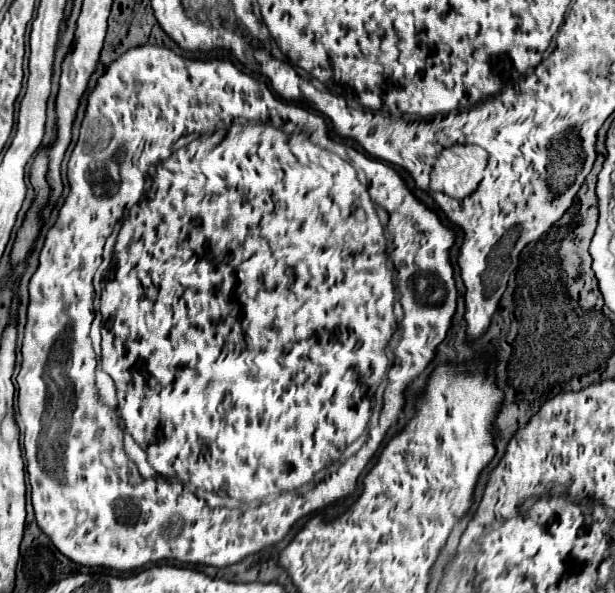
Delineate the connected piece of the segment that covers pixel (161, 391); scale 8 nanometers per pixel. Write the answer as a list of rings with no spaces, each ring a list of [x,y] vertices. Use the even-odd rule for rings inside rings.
[[[145,44],[145,46],[137,46],[137,48],[131,48],[131,50],[127,50],[127,52],[125,52],[125,54],[123,54],[123,56],[119,56],[119,58],[117,58],[117,60],[115,60],[115,62],[113,62],[113,64],[111,64],[111,66],[109,66],[109,68],[107,68],[107,72],[105,72],[105,74],[103,74],[103,76],[101,76],[101,78],[99,78],[99,82],[97,82],[97,86],[95,86],[95,90],[93,90],[93,92],[91,92],[91,94],[89,94],[89,100],[87,100],[87,114],[85,114],[85,120],[83,120],[83,124],[81,124],[81,134],[79,134],[79,140],[77,140],[77,146],[75,146],[75,148],[73,148],[73,152],[71,152],[71,158],[69,158],[69,170],[67,170],[67,178],[69,178],[69,196],[67,196],[67,200],[65,200],[65,204],[63,204],[63,206],[61,206],[61,210],[59,210],[59,218],[57,218],[57,222],[55,222],[55,226],[53,226],[53,228],[51,228],[51,230],[49,230],[49,232],[47,232],[47,238],[45,238],[45,244],[43,244],[43,248],[41,248],[41,254],[39,254],[39,268],[37,268],[37,272],[35,272],[35,274],[33,274],[33,278],[31,278],[31,282],[29,282],[29,310],[27,310],[27,324],[25,324],[25,338],[23,338],[23,346],[21,346],[21,354],[23,354],[23,364],[21,364],[21,372],[19,372],[19,374],[17,374],[17,384],[19,384],[19,420],[21,420],[21,428],[23,428],[23,436],[25,436],[25,442],[23,442],[23,446],[25,446],[25,464],[27,464],[27,474],[29,474],[29,484],[31,484],[31,502],[33,502],[33,510],[35,510],[35,520],[37,520],[37,524],[39,524],[39,528],[41,528],[41,530],[43,530],[43,532],[45,532],[45,534],[47,534],[47,536],[49,536],[49,538],[51,538],[51,542],[53,542],[53,544],[55,544],[55,546],[57,546],[57,550],[59,550],[59,552],[61,552],[61,554],[65,554],[65,556],[67,556],[67,558],[69,558],[69,560],[73,560],[73,562],[77,562],[77,564],[87,564],[87,566],[105,566],[105,568],[113,568],[113,570],[121,570],[121,572],[125,572],[125,570],[137,570],[137,568],[143,568],[143,566],[145,566],[145,564],[157,564],[157,562],[161,562],[161,560],[179,560],[179,562],[191,562],[191,564],[209,564],[209,566],[217,566],[217,568],[221,568],[221,566],[229,566],[229,564],[235,564],[235,562],[239,562],[239,560],[243,560],[243,558],[245,558],[245,556],[247,556],[247,554],[253,554],[253,552],[259,552],[259,550],[261,550],[261,548],[265,548],[265,546],[271,546],[271,544],[275,544],[275,542],[279,542],[279,540],[281,540],[281,538],[283,538],[283,536],[285,536],[285,534],[287,534],[287,532],[289,532],[289,530],[291,530],[291,526],[293,526],[293,524],[295,524],[295,522],[297,522],[297,520],[299,520],[299,518],[303,518],[303,516],[307,516],[307,514],[311,514],[311,512],[317,512],[317,510],[323,510],[323,506],[327,506],[327,504],[333,504],[333,502],[337,502],[337,500],[343,500],[343,498],[347,498],[347,496],[351,496],[351,494],[353,494],[353,492],[355,492],[355,484],[357,484],[357,478],[359,478],[359,474],[361,474],[361,472],[363,472],[363,468],[365,468],[365,466],[367,466],[367,462],[369,462],[369,460],[371,460],[371,456],[373,456],[373,454],[375,454],[375,452],[377,452],[377,448],[379,448],[379,444],[381,444],[381,440],[383,440],[383,436],[385,436],[385,432],[387,432],[387,430],[389,430],[389,426],[391,426],[391,424],[393,424],[393,422],[397,422],[397,420],[399,420],[399,412],[401,412],[401,408],[403,408],[403,390],[405,390],[405,386],[407,386],[407,384],[409,384],[409,382],[411,382],[411,380],[413,380],[413,378],[417,378],[417,376],[419,376],[419,374],[421,374],[421,372],[423,372],[423,370],[425,370],[425,366],[427,366],[427,364],[429,364],[429,362],[431,362],[431,358],[433,358],[433,354],[435,354],[435,348],[437,348],[437,346],[439,346],[439,344],[441,344],[441,342],[443,342],[443,338],[445,338],[445,334],[447,334],[447,330],[449,330],[449,324],[451,324],[451,318],[453,318],[453,314],[455,314],[455,302],[457,302],[457,290],[455,290],[455,280],[453,280],[453,266],[451,266],[451,262],[449,262],[449,248],[451,248],[451,246],[453,246],[453,238],[455,238],[455,234],[453,234],[453,230],[451,230],[451,228],[447,228],[447,226],[443,226],[443,224],[441,224],[441,220],[439,220],[439,216],[437,216],[437,214],[435,214],[435,212],[433,212],[433,210],[429,210],[429,208],[427,208],[427,206],[425,206],[425,204],[421,204],[421,202],[419,202],[419,200],[417,200],[417,198],[415,198],[415,196],[413,196],[413,192],[411,192],[411,190],[409,190],[409,188],[407,188],[407,186],[405,186],[405,182],[403,182],[403,180],[401,180],[401,178],[399,178],[399,174],[397,174],[397,172],[396,172],[396,171],[395,171],[395,170],[394,170],[394,169],[393,169],[393,168],[392,168],[392,167],[391,167],[391,168],[390,168],[390,167],[388,167],[388,166],[389,166],[389,165],[387,165],[387,164],[386,164],[386,163],[385,163],[385,162],[382,162],[382,161],[379,161],[379,160],[375,160],[375,158],[369,158],[369,156],[363,156],[363,154],[361,154],[361,152],[357,152],[357,150],[351,150],[351,148],[347,148],[347,146],[343,146],[343,144],[335,144],[335,142],[333,142],[333,140],[331,140],[331,138],[329,138],[329,136],[327,136],[327,126],[325,126],[325,120],[323,120],[323,118],[321,118],[321,116],[319,116],[319,114],[315,114],[315,112],[307,112],[307,110],[303,110],[303,108],[299,108],[299,106],[293,106],[293,104],[285,104],[285,102],[281,102],[281,100],[279,100],[279,98],[277,98],[277,96],[275,96],[275,94],[271,94],[271,90],[269,90],[269,88],[267,88],[267,86],[265,86],[265,84],[263,84],[263,82],[257,82],[257,80],[253,80],[253,78],[251,78],[251,76],[247,76],[247,74],[245,74],[245,72],[241,72],[241,70],[239,70],[239,68],[237,68],[237,66],[235,66],[235,64],[233,64],[233,62],[231,62],[231,60],[207,60],[207,62],[203,62],[203,60],[185,60],[185,58],[181,58],[181,56],[177,56],[177,54],[175,54],[175,52],[173,52],[173,50],[169,50],[169,48],[163,48],[163,46],[149,46],[149,44]],[[275,116],[279,116],[279,118],[281,118],[281,120],[283,120],[283,122],[293,122],[293,124],[295,124],[295,126],[297,126],[297,128],[299,128],[299,130],[301,130],[301,134],[283,134],[283,132],[281,132],[281,128],[273,128],[273,126],[269,126],[269,124],[267,124],[267,122],[269,122],[269,120],[273,120],[273,118],[275,118]],[[179,138],[187,138],[187,140],[183,140],[183,142],[185,142],[185,144],[183,144],[183,146],[179,146],[179,144],[177,144],[177,140],[179,140]],[[113,160],[117,160],[117,166],[119,166],[119,186],[117,186],[117,188],[115,188],[115,190],[113,190]],[[141,176],[149,176],[149,178],[145,178],[145,184],[141,184],[141,182],[139,182],[139,178],[141,178]],[[357,178],[359,178],[359,180],[365,180],[365,182],[367,182],[367,186],[369,186],[369,188],[373,188],[373,194],[377,194],[377,196],[383,196],[383,198],[379,198],[379,200],[377,200],[377,204],[379,204],[379,206],[381,206],[381,208],[385,208],[385,212],[387,212],[387,216],[389,216],[389,222],[387,222],[387,226],[385,226],[385,230],[387,230],[387,234],[389,234],[389,236],[391,236],[391,238],[389,238],[389,244],[387,244],[387,240],[385,240],[385,236],[383,236],[383,224],[381,224],[381,222],[379,222],[379,216],[377,216],[377,212],[375,212],[375,208],[373,208],[373,202],[371,202],[371,198],[369,198],[369,194],[367,194],[367,188],[365,188],[365,186],[363,186],[363,184],[361,184],[361,182],[359,182],[359,180],[357,180]],[[129,189],[131,189],[131,190],[130,190],[130,191],[131,191],[131,192],[130,192],[130,194],[136,194],[136,192],[137,192],[137,196],[139,196],[139,194],[141,194],[141,192],[143,192],[143,196],[139,196],[139,204],[135,204],[135,208],[131,208],[131,210],[129,210],[129,216],[127,216],[127,220],[125,220],[125,222],[123,222],[123,226],[121,226],[121,222],[119,222],[119,220],[121,220],[121,218],[123,218],[123,214],[125,214],[125,206],[129,206],[129,198],[127,198],[127,196],[125,196],[125,192],[127,192],[127,190],[128,190],[128,191],[129,191]],[[385,244],[387,244],[387,246],[389,246],[389,260],[397,260],[397,262],[395,262],[395,280],[393,280],[393,268],[391,268],[391,266],[387,266],[387,248],[385,248]],[[101,262],[103,262],[103,263],[106,263],[106,262],[111,262],[111,270],[109,270],[109,274],[107,274],[107,276],[105,276],[105,278],[103,278],[103,316],[102,316],[102,314],[101,314],[101,312],[100,312],[100,298],[101,298],[101,296],[100,296],[100,293],[101,293],[101,291],[102,291],[102,287],[101,287],[101,282],[102,282],[102,278],[97,278],[97,277],[96,277],[96,273],[95,273],[95,270],[97,270],[97,268],[99,268],[99,264],[101,264]],[[395,298],[397,298],[397,300],[399,300],[399,302],[401,302],[401,308],[403,308],[403,320],[401,320],[401,328],[403,328],[403,334],[401,334],[401,340],[399,340],[399,344],[397,344],[397,346],[395,346],[395,350],[393,350],[393,360],[391,360],[391,372],[387,372],[387,368],[389,368],[389,356],[387,356],[387,346],[389,346],[389,342],[391,342],[391,336],[393,336],[393,332],[395,332],[395,326],[397,326],[397,320],[395,320],[395,316],[393,316],[393,302],[395,302]],[[57,364],[69,364],[69,374],[57,374]],[[385,374],[387,374],[387,380],[389,380],[389,386],[387,386],[387,390],[385,390],[385,395],[384,395],[384,400],[383,400],[383,403],[382,403],[382,408],[381,408],[381,412],[380,412],[380,414],[379,414],[379,424],[377,424],[377,425],[376,425],[376,426],[375,426],[375,427],[370,427],[370,428],[369,428],[369,430],[368,430],[368,434],[367,434],[367,440],[365,440],[365,442],[363,442],[363,446],[361,446],[361,448],[359,448],[359,450],[357,450],[357,452],[355,452],[355,454],[353,454],[353,456],[351,456],[351,458],[347,458],[347,460],[345,460],[345,462],[339,462],[339,464],[337,464],[337,466],[333,466],[333,464],[335,464],[335,462],[337,462],[337,460],[339,460],[339,456],[341,456],[341,450],[345,450],[345,448],[347,448],[347,446],[349,446],[349,444],[351,444],[351,442],[353,442],[353,440],[357,440],[357,438],[359,438],[359,436],[361,436],[361,434],[363,434],[363,430],[365,430],[365,428],[367,428],[367,424],[369,424],[369,416],[371,416],[371,410],[373,410],[373,404],[375,404],[375,402],[373,402],[373,392],[375,392],[375,388],[377,388],[377,386],[379,386],[379,384],[381,384],[381,382],[383,382],[383,380],[385,380]],[[99,394],[101,394],[101,400],[103,400],[103,402],[105,402],[105,404],[109,404],[109,406],[111,406],[111,408],[117,408],[117,398],[119,398],[119,410],[117,410],[117,414],[119,414],[119,416],[123,416],[123,420],[125,420],[125,428],[127,428],[127,432],[129,432],[129,434],[127,434],[127,432],[125,432],[125,452],[127,452],[127,456],[129,456],[129,458],[131,458],[131,460],[133,460],[133,462],[135,462],[135,464],[137,464],[137,468],[139,468],[139,470],[137,470],[137,468],[119,468],[119,470],[109,470],[109,468],[105,468],[105,466],[103,466],[103,464],[101,464],[101,460],[99,460],[99,452],[101,452],[101,450],[99,450],[99,448],[101,448],[101,446],[99,446],[99,444],[97,444],[97,438],[95,438],[95,432],[97,432],[97,430],[95,430],[95,420],[93,420],[93,414],[95,414],[95,412],[97,412],[97,408],[99,408],[99,404],[101,404],[101,400],[99,400]],[[41,442],[43,442],[43,444],[61,444],[61,446],[59,446],[59,448],[57,448],[57,452],[51,452],[51,448],[41,448]],[[331,466],[333,466],[333,468],[335,468],[335,470],[331,470],[331,472],[327,472],[327,474],[325,474],[325,476],[323,476],[323,480],[321,480],[321,482],[317,482],[317,484],[315,484],[315,486],[313,486],[313,488],[309,488],[309,490],[307,490],[307,486],[305,486],[305,488],[303,488],[303,492],[289,492],[289,490],[297,490],[297,488],[301,488],[301,486],[303,486],[303,484],[309,484],[309,482],[311,482],[311,478],[313,478],[313,476],[315,476],[315,474],[317,474],[317,472],[319,472],[319,470],[325,470],[325,468],[331,468]],[[171,472],[173,472],[173,474],[177,474],[177,472],[179,472],[179,474],[187,474],[187,478],[197,478],[197,480],[193,480],[193,482],[191,482],[191,480],[185,480],[185,482],[183,482],[183,484],[193,484],[193,486],[195,486],[195,488],[201,488],[201,490],[211,490],[211,492],[217,492],[217,494],[227,494],[227,496],[231,496],[231,498],[235,498],[235,500],[237,500],[237,502],[239,502],[239,504],[249,504],[249,506],[253,506],[253,504],[261,504],[261,500],[263,500],[263,498],[265,498],[265,496],[267,496],[267,494],[277,494],[277,492],[283,492],[283,496],[279,496],[279,498],[275,498],[275,500],[271,500],[271,502],[269,502],[269,504],[261,504],[261,506],[259,506],[259,508],[249,508],[249,510],[247,510],[247,512],[239,512],[239,508],[217,508],[217,510],[213,510],[213,508],[209,508],[209,506],[207,506],[207,504],[205,504],[205,502],[203,502],[203,508],[201,508],[201,510],[199,510],[199,512],[191,512],[191,508],[187,508],[187,502],[181,502],[181,496],[191,496],[191,498],[193,498],[193,500],[197,500],[197,498],[195,498],[195,496],[193,496],[193,494],[187,494],[187,492],[185,492],[185,488],[183,488],[183,486],[181,486],[181,484],[171,484],[171,482],[169,482],[169,480],[167,480],[167,478],[169,478],[169,474],[171,474]]]

